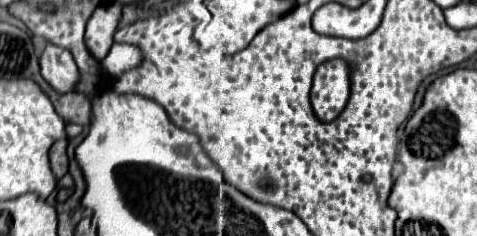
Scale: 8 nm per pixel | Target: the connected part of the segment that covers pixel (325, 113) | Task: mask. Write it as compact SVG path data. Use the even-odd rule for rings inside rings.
M334 59L318 67L312 85L312 107L318 119L334 121L350 99L350 63Z

